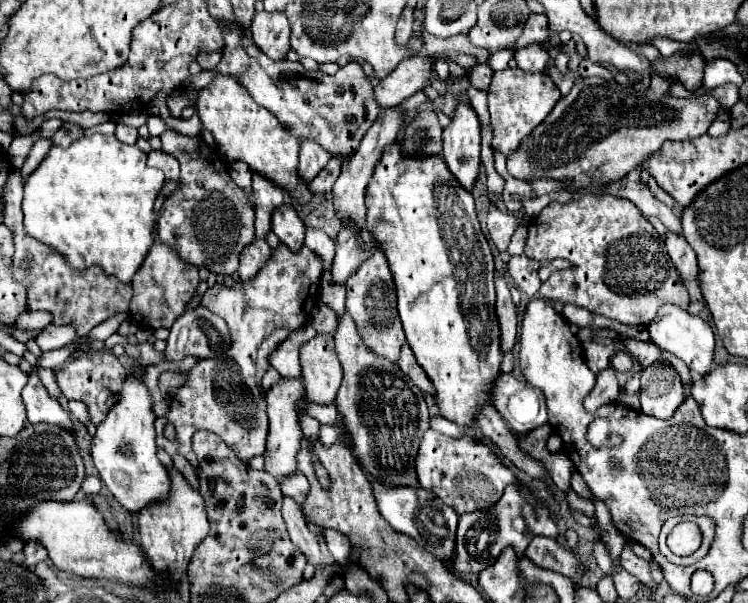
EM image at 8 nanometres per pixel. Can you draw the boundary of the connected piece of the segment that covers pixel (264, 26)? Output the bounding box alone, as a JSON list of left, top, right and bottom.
[251,13,289,61]

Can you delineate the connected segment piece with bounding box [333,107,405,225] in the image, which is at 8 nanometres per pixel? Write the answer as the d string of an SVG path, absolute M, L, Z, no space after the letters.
M381 107L381 113L377 115L373 127L365 133L361 147L357 149L357 153L353 155L353 161L349 161L349 169L345 169L345 173L339 175L339 179L335 181L333 187L333 205L335 211L339 215L339 219L345 223L345 217L353 217L353 221L357 221L357 225L361 225L361 221L365 221L365 195L367 195L367 185L375 173L377 163L383 157L385 147L397 143L397 135L403 129L403 121L405 121L405 113L399 111L397 107Z

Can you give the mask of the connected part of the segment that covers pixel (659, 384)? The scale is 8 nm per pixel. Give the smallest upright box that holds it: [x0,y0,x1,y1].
[641,363,685,419]

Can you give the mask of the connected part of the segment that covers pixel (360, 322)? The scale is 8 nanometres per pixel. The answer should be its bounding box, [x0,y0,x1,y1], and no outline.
[347,247,405,361]

